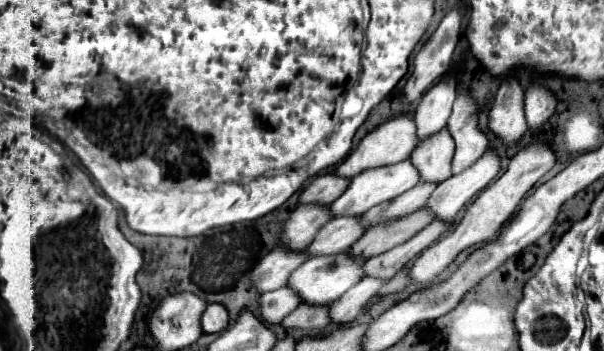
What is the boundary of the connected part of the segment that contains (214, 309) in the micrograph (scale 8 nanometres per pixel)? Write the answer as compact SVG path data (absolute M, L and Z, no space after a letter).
M213 303L205 309L205 315L201 319L203 333L219 333L229 327L229 311L221 303Z

